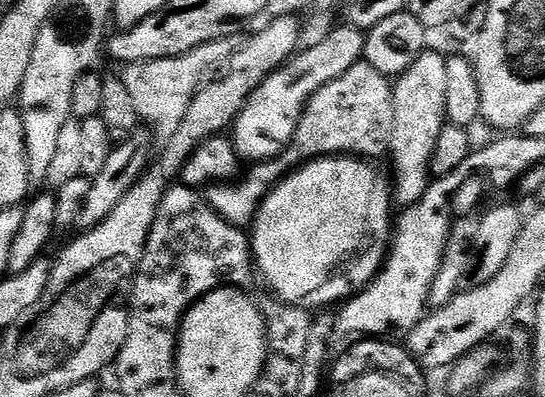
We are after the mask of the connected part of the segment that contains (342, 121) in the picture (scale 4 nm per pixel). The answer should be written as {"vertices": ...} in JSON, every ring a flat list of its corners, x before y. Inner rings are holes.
{"vertices":[[363,61,354,64,342,77,330,81,310,97,294,137,280,158,251,164,237,183,229,181,207,188,208,206,230,225,244,229,256,218,256,210,269,191,300,164,325,155,350,155,365,161,376,161,379,155,387,156,394,133,392,88,389,76,378,73,378,69]]}

